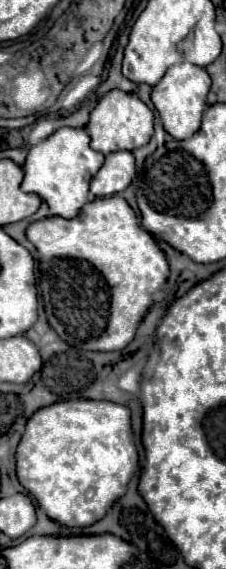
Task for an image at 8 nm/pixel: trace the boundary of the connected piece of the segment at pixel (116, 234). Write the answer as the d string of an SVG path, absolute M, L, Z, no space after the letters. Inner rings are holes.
M120 196L96 198L86 203L80 214L72 220L50 216L28 226L26 238L36 246L40 258L40 288L42 302L48 316L48 324L56 334L70 346L110 352L126 348L148 308L152 306L152 296L162 288L168 278L168 260L154 238L140 226L134 210Z

